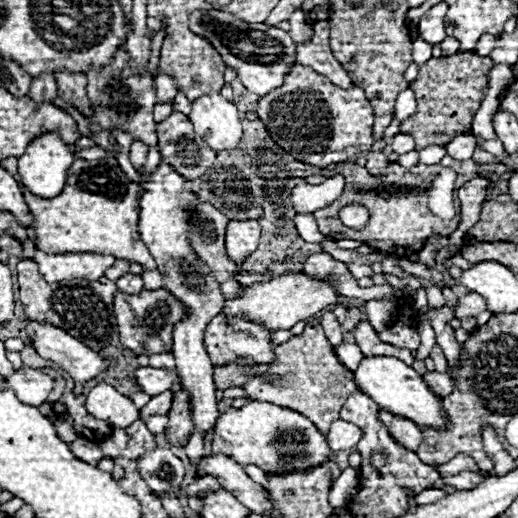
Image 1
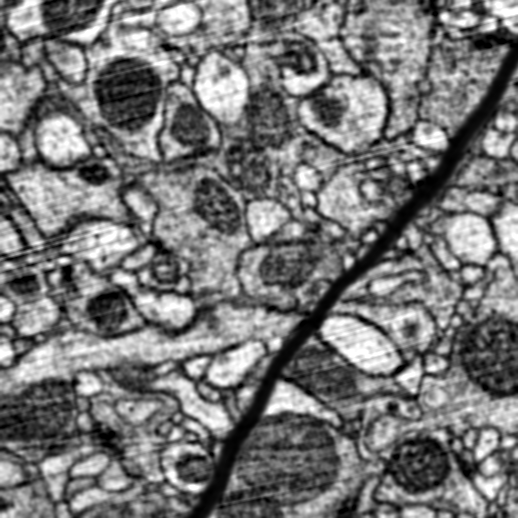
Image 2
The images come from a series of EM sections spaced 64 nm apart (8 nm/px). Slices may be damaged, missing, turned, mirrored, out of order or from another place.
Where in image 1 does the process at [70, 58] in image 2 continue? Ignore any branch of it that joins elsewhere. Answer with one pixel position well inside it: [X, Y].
[73, 87]

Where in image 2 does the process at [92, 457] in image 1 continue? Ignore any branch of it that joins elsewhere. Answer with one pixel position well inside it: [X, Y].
[94, 466]

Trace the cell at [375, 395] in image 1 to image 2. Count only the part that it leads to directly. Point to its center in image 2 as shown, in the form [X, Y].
[365, 347]

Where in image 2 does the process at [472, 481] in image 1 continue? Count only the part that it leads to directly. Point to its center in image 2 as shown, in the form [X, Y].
[489, 439]

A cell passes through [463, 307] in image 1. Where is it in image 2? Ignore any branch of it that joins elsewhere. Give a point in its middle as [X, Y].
[470, 273]

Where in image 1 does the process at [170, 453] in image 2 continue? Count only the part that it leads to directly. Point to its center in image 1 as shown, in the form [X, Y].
[161, 470]

